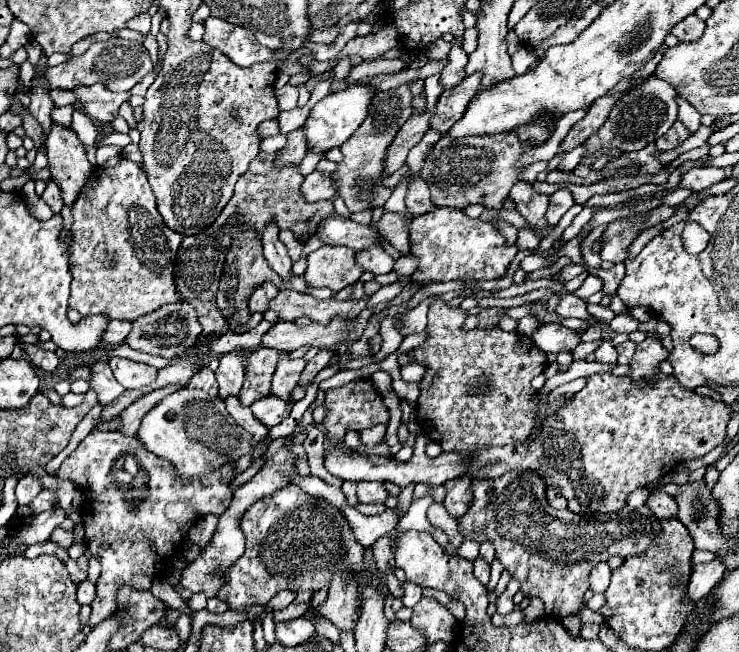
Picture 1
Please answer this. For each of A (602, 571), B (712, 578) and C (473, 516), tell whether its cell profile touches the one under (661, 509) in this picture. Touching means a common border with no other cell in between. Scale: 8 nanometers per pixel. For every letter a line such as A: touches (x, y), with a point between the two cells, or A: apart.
A: apart
B: apart
C: touches (652, 511)

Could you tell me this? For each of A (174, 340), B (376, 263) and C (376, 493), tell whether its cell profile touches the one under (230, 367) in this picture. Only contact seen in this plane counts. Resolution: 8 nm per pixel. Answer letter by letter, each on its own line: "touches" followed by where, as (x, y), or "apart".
A: apart
B: apart
C: apart

